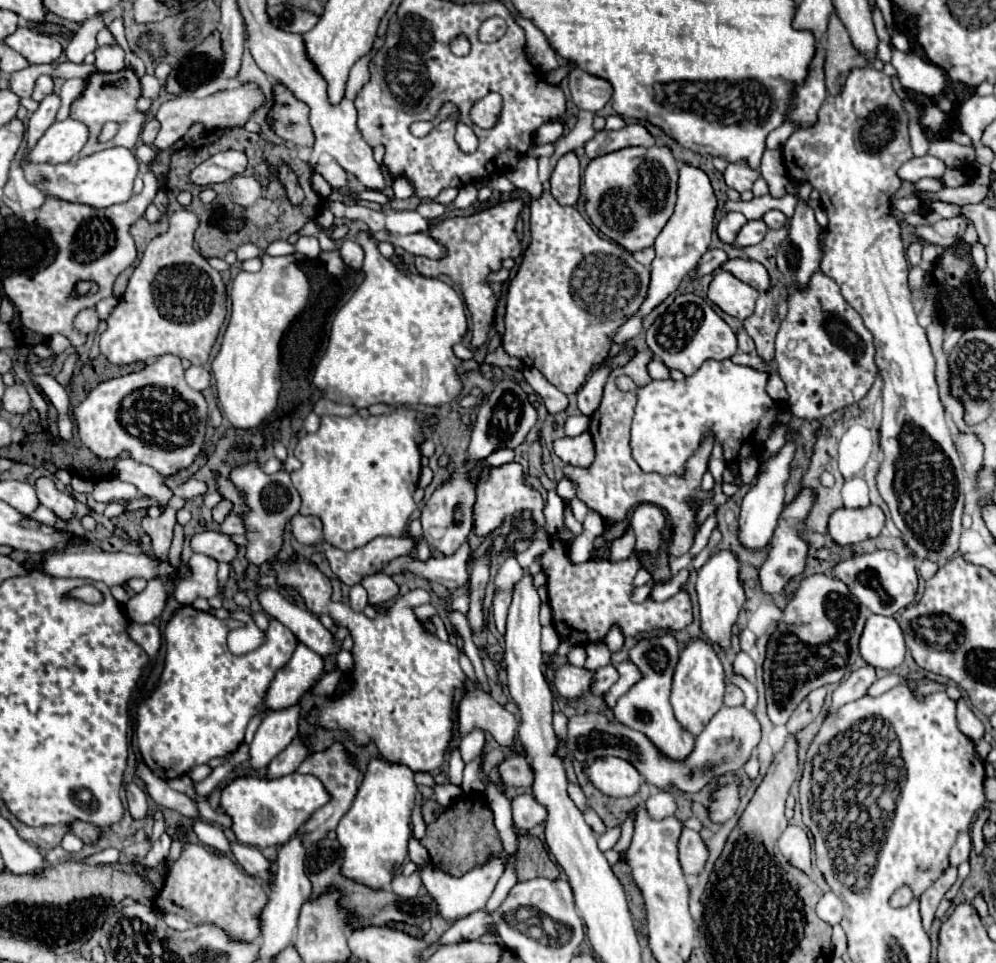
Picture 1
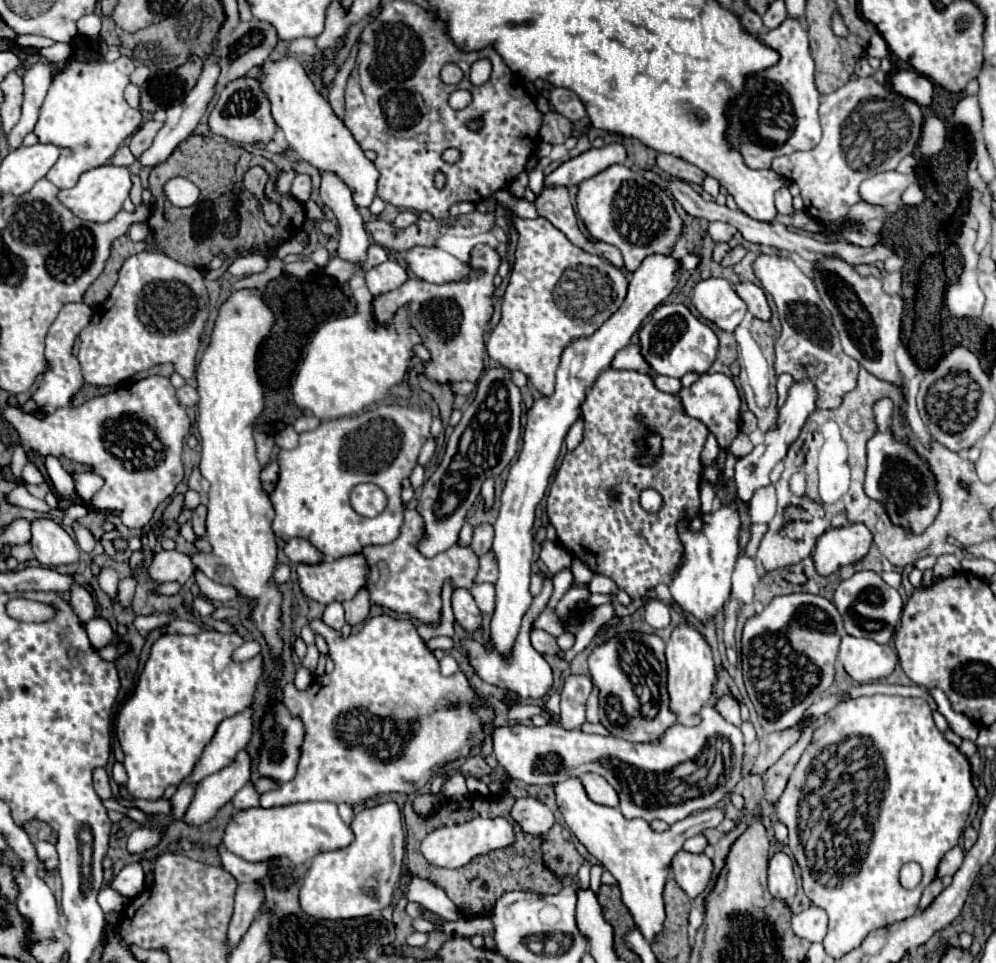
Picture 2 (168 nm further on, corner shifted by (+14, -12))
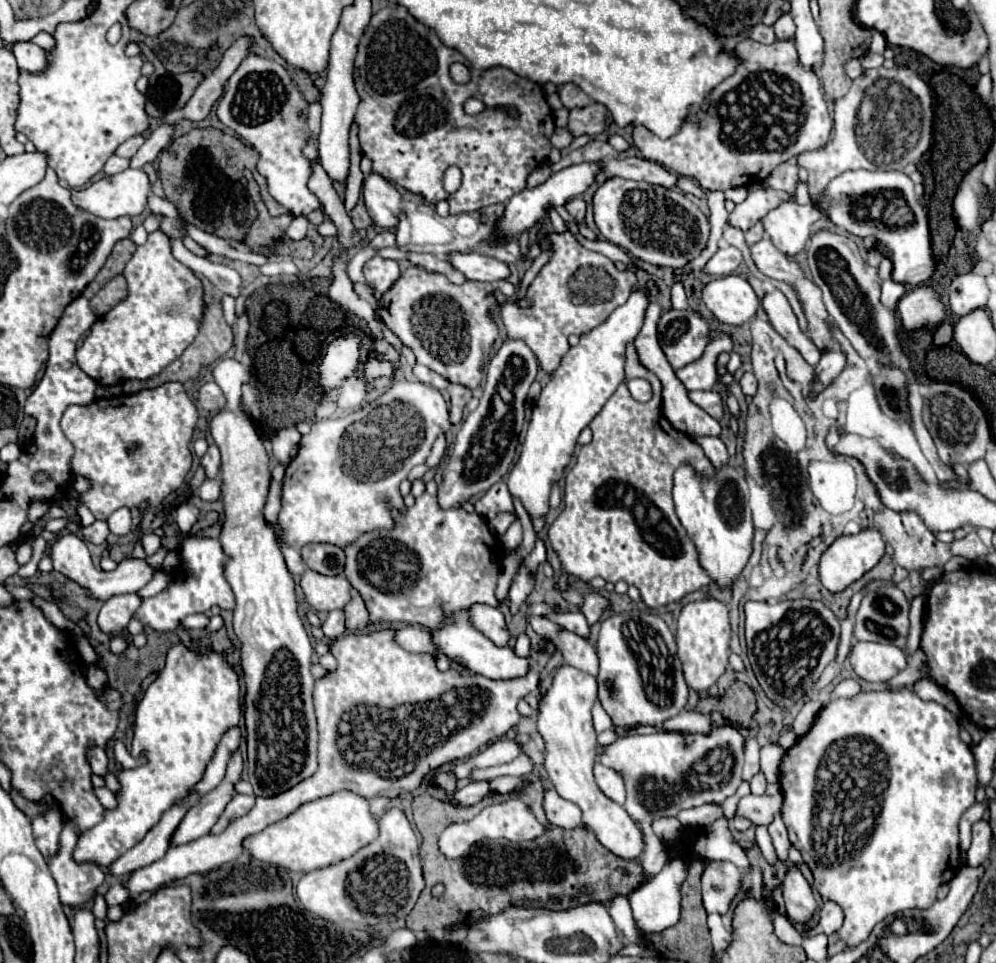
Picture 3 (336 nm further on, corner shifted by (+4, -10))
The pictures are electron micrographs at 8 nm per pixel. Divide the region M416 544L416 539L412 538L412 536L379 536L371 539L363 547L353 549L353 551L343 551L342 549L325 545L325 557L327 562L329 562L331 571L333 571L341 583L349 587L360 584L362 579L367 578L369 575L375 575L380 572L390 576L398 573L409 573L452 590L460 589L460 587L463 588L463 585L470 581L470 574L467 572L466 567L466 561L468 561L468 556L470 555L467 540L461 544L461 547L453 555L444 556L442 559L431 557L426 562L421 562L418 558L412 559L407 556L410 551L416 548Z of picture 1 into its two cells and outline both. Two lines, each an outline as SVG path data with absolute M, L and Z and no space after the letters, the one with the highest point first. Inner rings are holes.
M379 536L353 551L325 545L325 557L341 583L352 587L367 576L382 572L390 561L407 556L416 544L412 536Z
M467 540L451 556L444 556L442 559L429 558L426 562L420 559L412 559L408 556L398 557L383 567L382 573L390 576L394 574L412 574L436 584L443 585L447 589L463 588L465 583L470 581L470 574L467 572L466 561L470 551Z

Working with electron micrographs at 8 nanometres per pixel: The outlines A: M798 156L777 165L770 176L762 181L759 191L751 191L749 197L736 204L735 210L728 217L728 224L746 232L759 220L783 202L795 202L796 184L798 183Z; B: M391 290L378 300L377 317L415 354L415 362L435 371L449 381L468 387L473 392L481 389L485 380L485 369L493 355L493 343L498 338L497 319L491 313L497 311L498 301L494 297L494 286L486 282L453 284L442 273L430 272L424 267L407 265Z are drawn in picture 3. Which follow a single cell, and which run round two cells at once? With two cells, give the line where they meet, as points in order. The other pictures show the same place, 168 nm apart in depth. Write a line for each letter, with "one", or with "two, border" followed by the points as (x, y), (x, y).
A: two, border (763, 187), (779, 188), (793, 193)
B: one

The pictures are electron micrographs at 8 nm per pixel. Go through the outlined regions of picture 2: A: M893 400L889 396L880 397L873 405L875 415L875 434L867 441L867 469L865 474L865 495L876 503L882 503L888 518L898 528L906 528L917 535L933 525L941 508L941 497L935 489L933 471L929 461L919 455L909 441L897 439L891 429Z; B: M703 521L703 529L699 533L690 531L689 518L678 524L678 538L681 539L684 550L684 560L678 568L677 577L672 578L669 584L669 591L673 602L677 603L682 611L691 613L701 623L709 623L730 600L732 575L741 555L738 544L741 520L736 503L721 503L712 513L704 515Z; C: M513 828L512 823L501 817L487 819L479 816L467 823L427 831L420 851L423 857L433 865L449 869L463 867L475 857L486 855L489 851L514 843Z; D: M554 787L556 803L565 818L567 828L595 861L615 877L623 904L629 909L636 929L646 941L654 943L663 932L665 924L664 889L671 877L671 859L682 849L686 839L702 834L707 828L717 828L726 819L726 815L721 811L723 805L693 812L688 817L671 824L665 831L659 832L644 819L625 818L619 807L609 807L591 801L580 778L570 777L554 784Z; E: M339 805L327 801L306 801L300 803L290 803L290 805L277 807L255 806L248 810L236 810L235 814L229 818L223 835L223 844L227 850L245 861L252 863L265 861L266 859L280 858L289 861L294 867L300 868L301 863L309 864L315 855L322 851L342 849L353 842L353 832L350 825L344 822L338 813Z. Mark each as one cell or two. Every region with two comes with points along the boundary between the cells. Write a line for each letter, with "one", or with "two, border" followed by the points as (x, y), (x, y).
A: one
B: one
C: one
D: one
E: one

